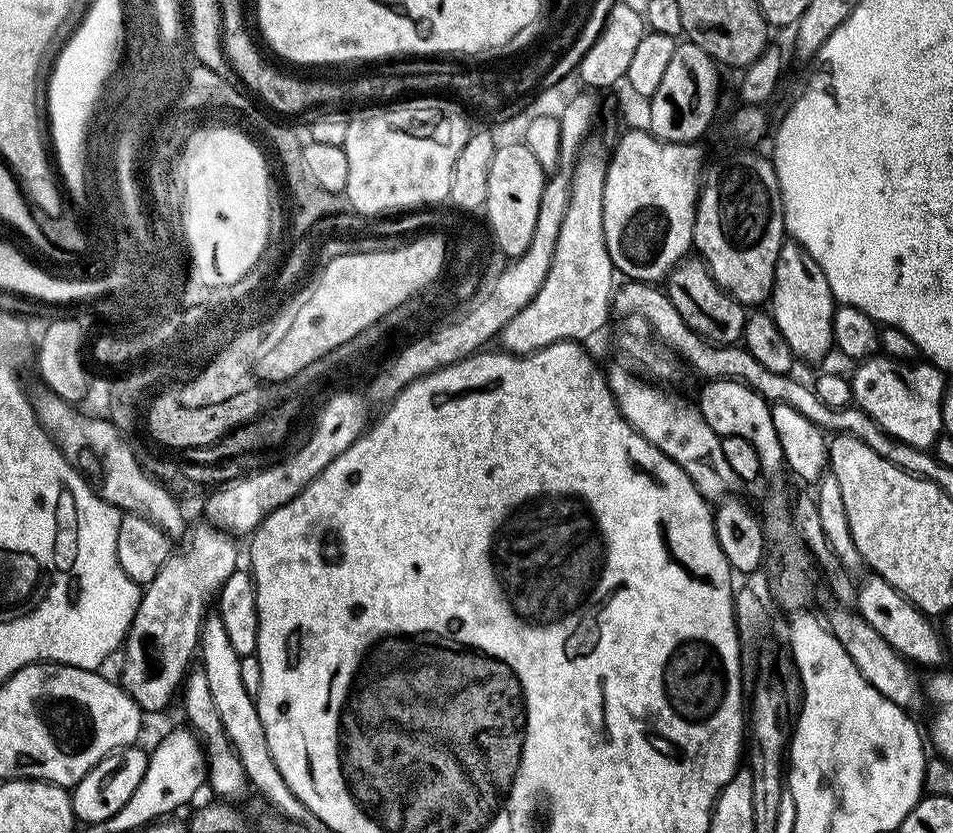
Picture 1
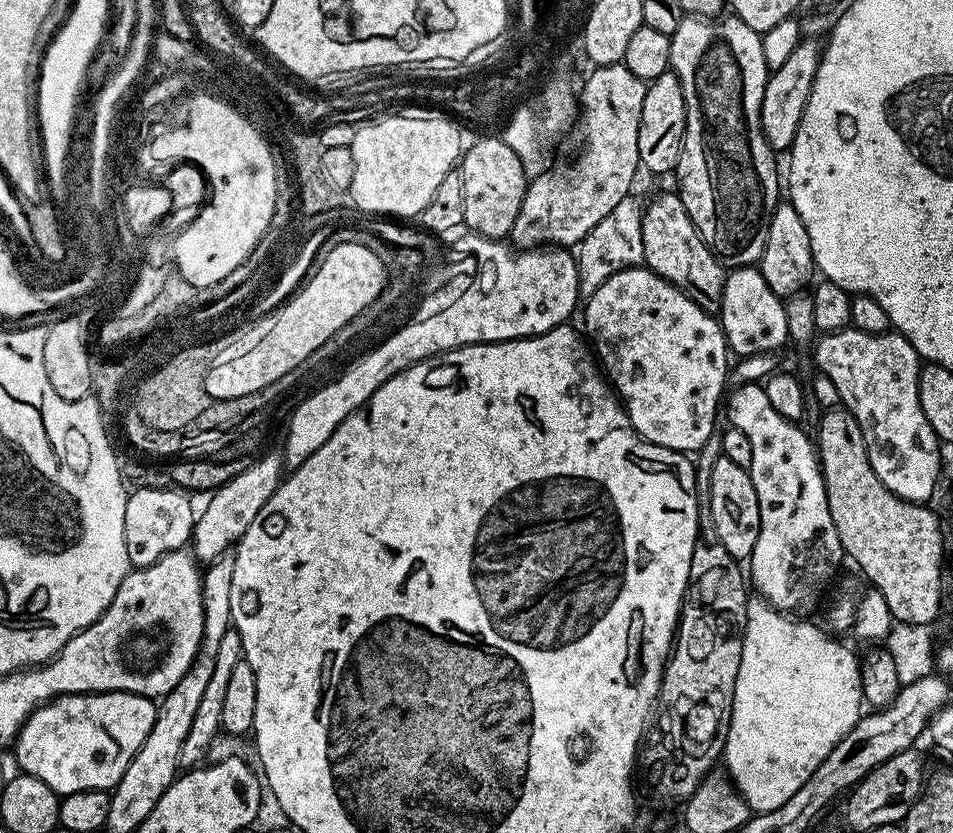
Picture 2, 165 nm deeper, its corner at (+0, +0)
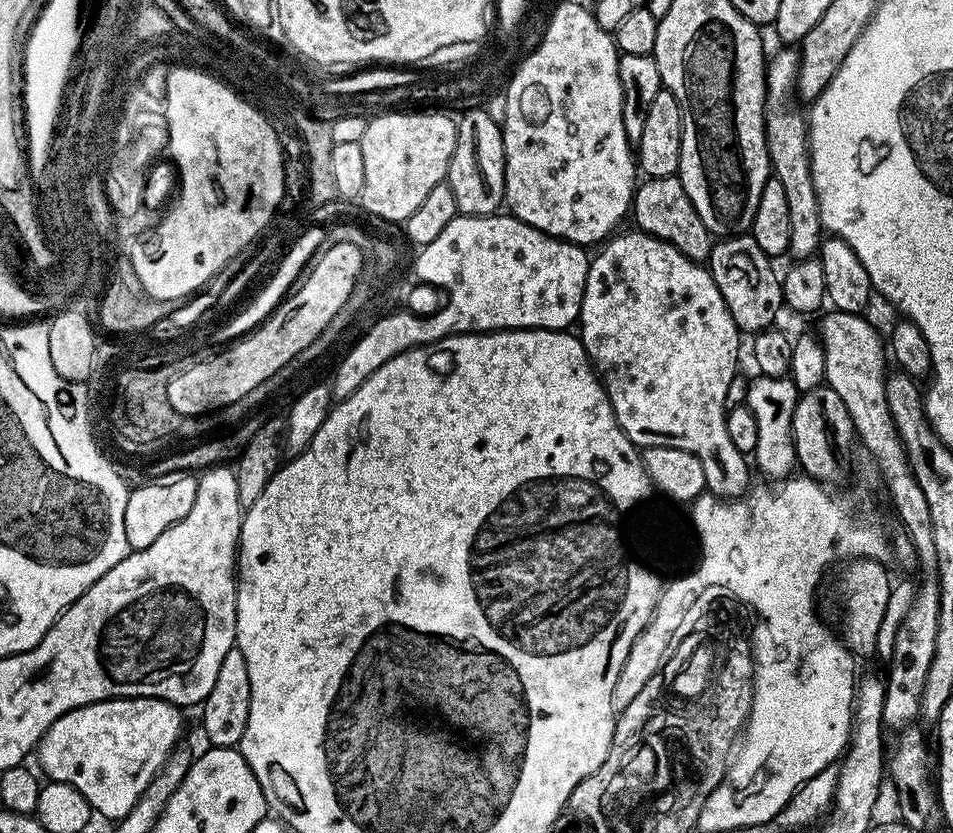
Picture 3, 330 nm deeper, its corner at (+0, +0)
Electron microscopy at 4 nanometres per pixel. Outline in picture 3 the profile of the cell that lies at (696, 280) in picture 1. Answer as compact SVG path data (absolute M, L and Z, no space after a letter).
M679 175L645 179L636 189L630 212L636 215L635 227L639 231L674 245L686 258L704 262L711 257L714 237L706 230L706 222L698 218L698 210L694 210L694 202L690 202Z

